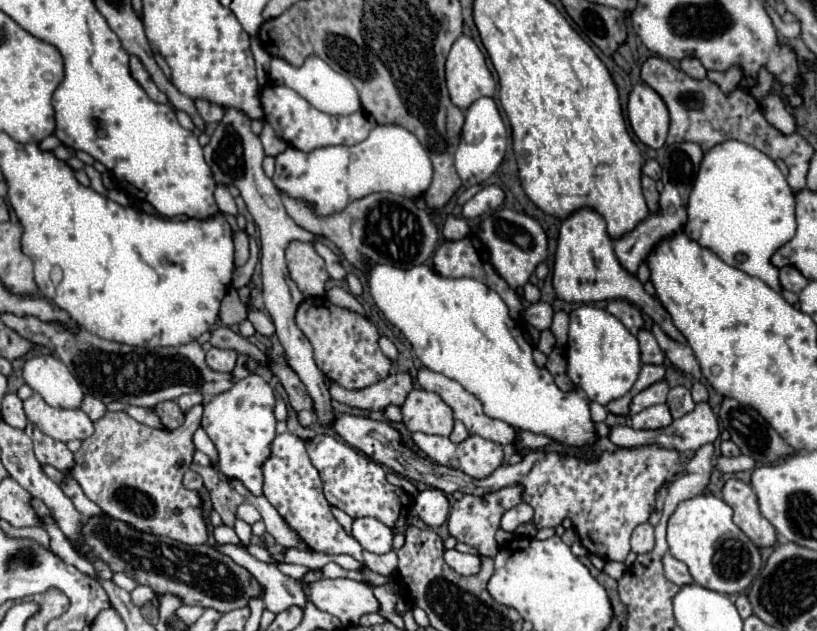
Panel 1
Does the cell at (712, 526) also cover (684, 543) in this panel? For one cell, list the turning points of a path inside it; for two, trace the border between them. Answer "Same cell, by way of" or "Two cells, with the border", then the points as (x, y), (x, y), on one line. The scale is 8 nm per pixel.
Same cell, by way of (692, 535)

